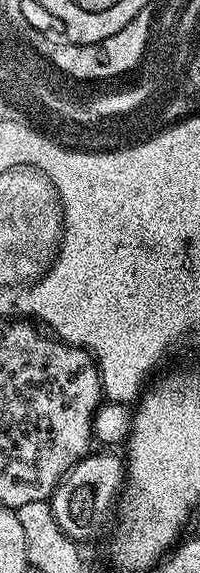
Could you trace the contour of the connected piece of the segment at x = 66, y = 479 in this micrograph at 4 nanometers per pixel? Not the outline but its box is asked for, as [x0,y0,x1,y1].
[48,452,126,544]

